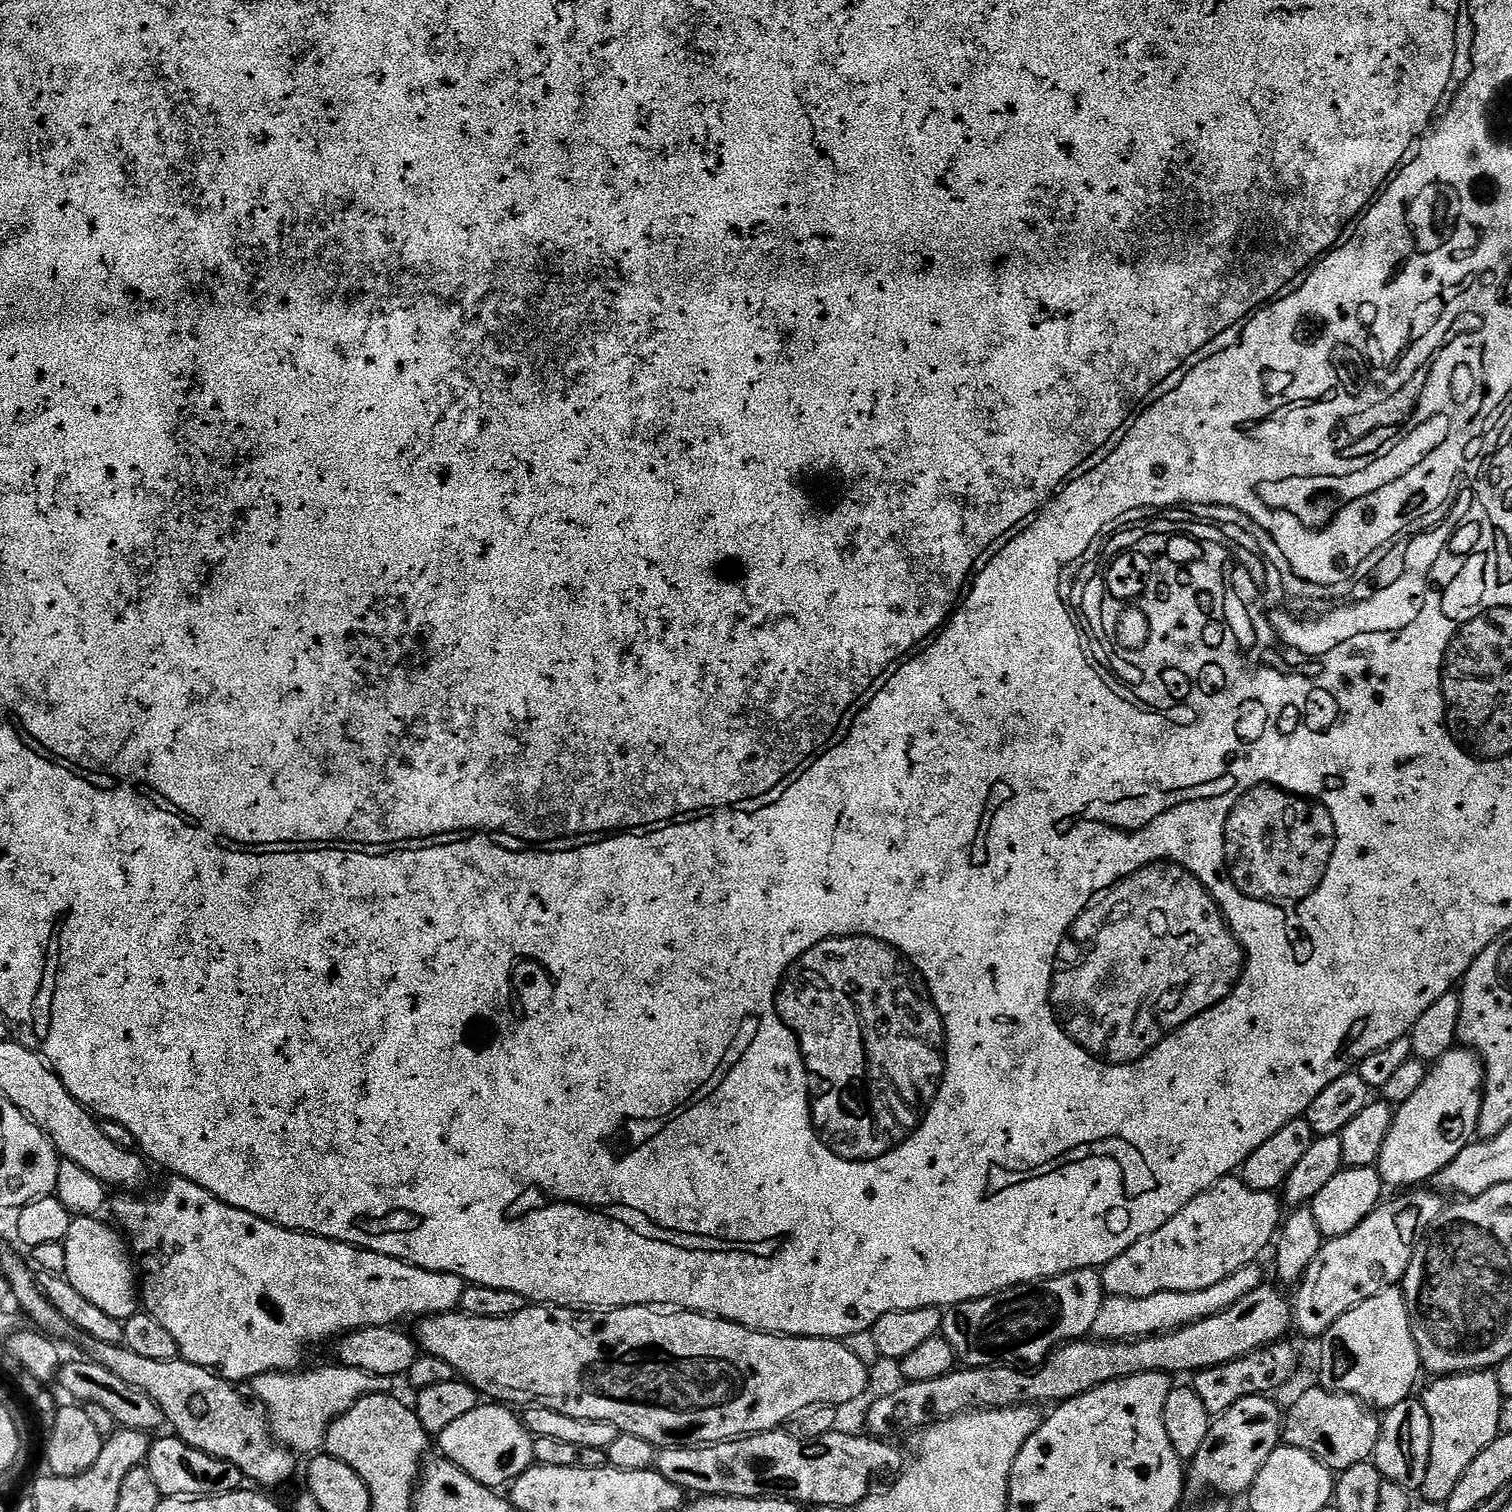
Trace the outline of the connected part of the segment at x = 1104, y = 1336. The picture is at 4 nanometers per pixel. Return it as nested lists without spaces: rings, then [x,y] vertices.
[[[1256,1262],[1248,1264],[1242,1270],[1234,1270],[1232,1276],[1222,1278],[1222,1282],[1214,1282],[1214,1286],[1206,1286],[1206,1290],[1197,1292],[1163,1292],[1150,1298],[1108,1296],[1102,1310],[1098,1310],[1098,1318],[1094,1318],[1091,1335],[1100,1342],[1131,1342],[1141,1336],[1154,1336],[1185,1328],[1188,1324],[1226,1311],[1234,1306],[1234,1302],[1246,1298],[1246,1294],[1261,1287],[1260,1266]]]

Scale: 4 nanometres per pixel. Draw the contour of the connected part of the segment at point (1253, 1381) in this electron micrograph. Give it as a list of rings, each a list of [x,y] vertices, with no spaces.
[[[1277,1342],[1275,1344],[1268,1344],[1265,1348],[1256,1348],[1250,1354],[1246,1354],[1237,1360],[1231,1360],[1225,1364],[1219,1364],[1213,1368],[1206,1368],[1195,1373],[1194,1380],[1196,1381],[1194,1381],[1194,1387],[1198,1398],[1202,1398],[1202,1406],[1206,1406],[1209,1414],[1219,1414],[1230,1410],[1230,1406],[1234,1406],[1234,1402],[1242,1402],[1242,1398],[1275,1393],[1275,1388],[1282,1387],[1295,1372],[1295,1350],[1288,1345],[1288,1342]]]

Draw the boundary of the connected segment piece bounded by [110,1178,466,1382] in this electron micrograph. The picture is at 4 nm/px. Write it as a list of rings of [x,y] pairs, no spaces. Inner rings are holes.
[[[179,1178],[169,1179],[169,1184],[161,1192],[153,1196],[144,1194],[120,1194],[116,1201],[111,1201],[110,1212],[116,1215],[115,1223],[119,1231],[126,1237],[126,1243],[134,1257],[135,1267],[138,1269],[138,1292],[142,1297],[143,1311],[158,1318],[162,1326],[178,1342],[180,1356],[197,1364],[199,1368],[211,1368],[218,1376],[233,1382],[251,1382],[256,1377],[267,1372],[295,1372],[305,1363],[304,1351],[311,1344],[320,1344],[323,1340],[331,1341],[346,1332],[357,1332],[359,1328],[373,1328],[374,1326],[396,1326],[407,1316],[423,1318],[425,1316],[440,1316],[444,1312],[457,1311],[462,1302],[462,1294],[466,1281],[458,1278],[458,1274],[445,1272],[431,1272],[419,1268],[416,1264],[407,1264],[404,1260],[383,1256],[377,1252],[366,1252],[363,1248],[356,1248],[353,1244],[343,1244],[337,1240],[327,1240],[321,1236],[309,1236],[306,1232],[292,1232],[288,1228],[279,1228],[268,1220],[258,1218],[246,1210],[238,1210],[218,1198],[214,1198],[202,1186],[189,1180]]]

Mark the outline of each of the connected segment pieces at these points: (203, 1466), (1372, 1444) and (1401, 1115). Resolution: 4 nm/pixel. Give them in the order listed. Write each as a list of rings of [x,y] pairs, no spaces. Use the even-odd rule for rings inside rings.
[[[167,1434],[161,1440],[153,1439],[148,1449],[146,1466],[150,1470],[150,1478],[158,1486],[164,1498],[203,1498],[206,1496],[225,1496],[228,1492],[241,1491],[246,1477],[234,1462],[226,1462],[222,1458],[214,1458],[175,1435]]]
[[[1324,1388],[1306,1389],[1293,1402],[1292,1409],[1287,1409],[1284,1417],[1282,1440],[1287,1447],[1306,1450],[1311,1456],[1321,1460],[1326,1467],[1331,1468],[1333,1473],[1339,1474],[1345,1472],[1350,1466],[1358,1466],[1359,1464],[1371,1461],[1375,1457],[1382,1420],[1359,1395],[1356,1395],[1357,1397],[1343,1396],[1340,1393],[1343,1391]]]
[[[1457,1046],[1451,1048],[1447,1054],[1443,1056],[1441,1060],[1435,1061],[1429,1067],[1428,1073],[1426,1074],[1426,1082],[1422,1082],[1421,1088],[1416,1091],[1413,1096],[1410,1097],[1404,1104],[1399,1105],[1395,1109],[1392,1117],[1392,1125],[1390,1130],[1386,1134],[1386,1142],[1382,1142],[1382,1150],[1380,1151],[1380,1158],[1378,1161],[1378,1171],[1380,1173],[1381,1180],[1384,1181],[1385,1185],[1391,1186],[1392,1184],[1396,1190],[1408,1190],[1413,1186],[1420,1186],[1423,1180],[1431,1181],[1435,1176],[1438,1175],[1443,1168],[1450,1166],[1450,1162],[1454,1162],[1454,1158],[1458,1158],[1458,1154],[1462,1154],[1462,1150],[1467,1144],[1473,1143],[1474,1137],[1477,1135],[1480,1127],[1480,1098],[1484,1090],[1484,1065],[1481,1064],[1479,1056],[1475,1052],[1463,1047]]]

